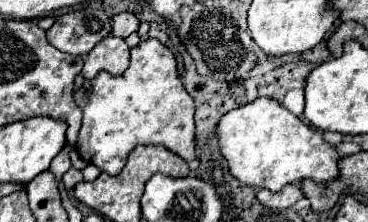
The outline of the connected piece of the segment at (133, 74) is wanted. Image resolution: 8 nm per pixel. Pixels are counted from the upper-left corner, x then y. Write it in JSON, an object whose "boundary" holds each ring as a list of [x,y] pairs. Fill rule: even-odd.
{"boundary":[[[145,39],[137,47],[131,47],[129,67],[121,75],[111,75],[107,71],[101,71],[93,81],[87,79],[79,89],[73,91],[75,101],[85,101],[83,93],[87,89],[91,91],[91,99],[87,105],[83,105],[83,121],[81,121],[79,137],[75,143],[75,149],[83,161],[99,167],[101,171],[105,171],[109,175],[117,175],[127,161],[129,151],[135,149],[137,145],[163,145],[169,151],[183,157],[185,161],[195,157],[195,139],[193,139],[193,135],[195,135],[195,123],[193,123],[195,105],[193,105],[193,99],[187,93],[185,85],[179,79],[173,53],[161,41]]]}

